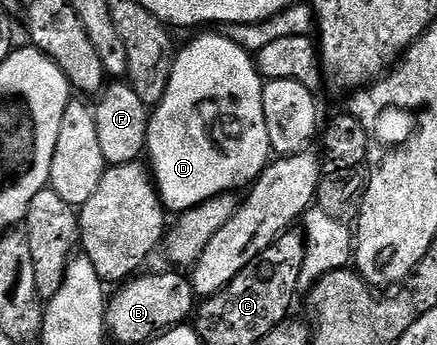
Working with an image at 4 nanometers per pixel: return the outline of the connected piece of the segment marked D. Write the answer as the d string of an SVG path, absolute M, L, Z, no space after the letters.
M202 32L199 38L194 38L186 47L179 49L174 55L174 63L172 64L172 72L168 80L168 88L164 92L161 102L153 107L150 116L150 127L148 128L148 140L146 141L146 154L150 158L149 165L152 167L153 173L156 175L156 185L158 192L162 196L162 205L170 212L181 212L191 210L194 206L204 204L208 200L212 200L221 194L238 192L238 189L249 187L258 181L263 170L266 169L272 158L270 141L268 140L268 124L264 120L264 100L262 99L262 88L264 79L258 72L255 59L252 57L251 51L246 50L240 44L236 44L225 33L222 34L206 34L210 32Z

